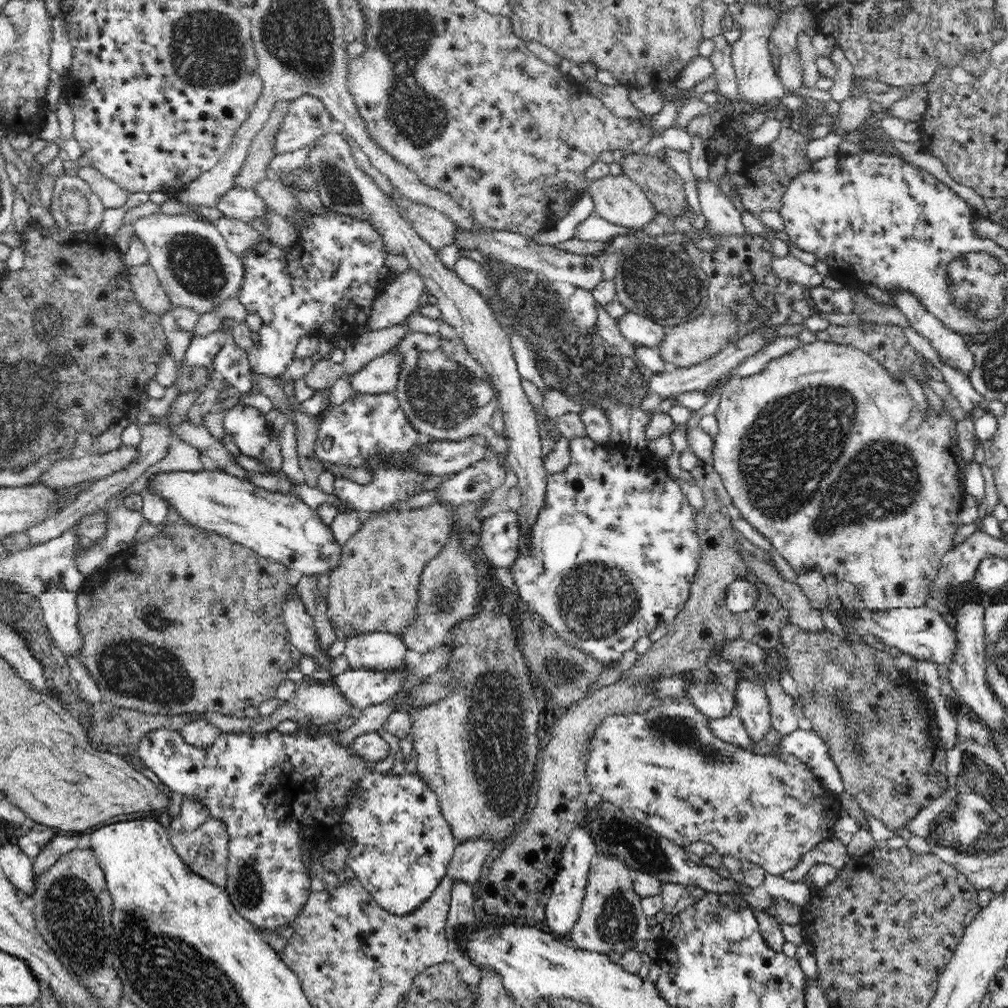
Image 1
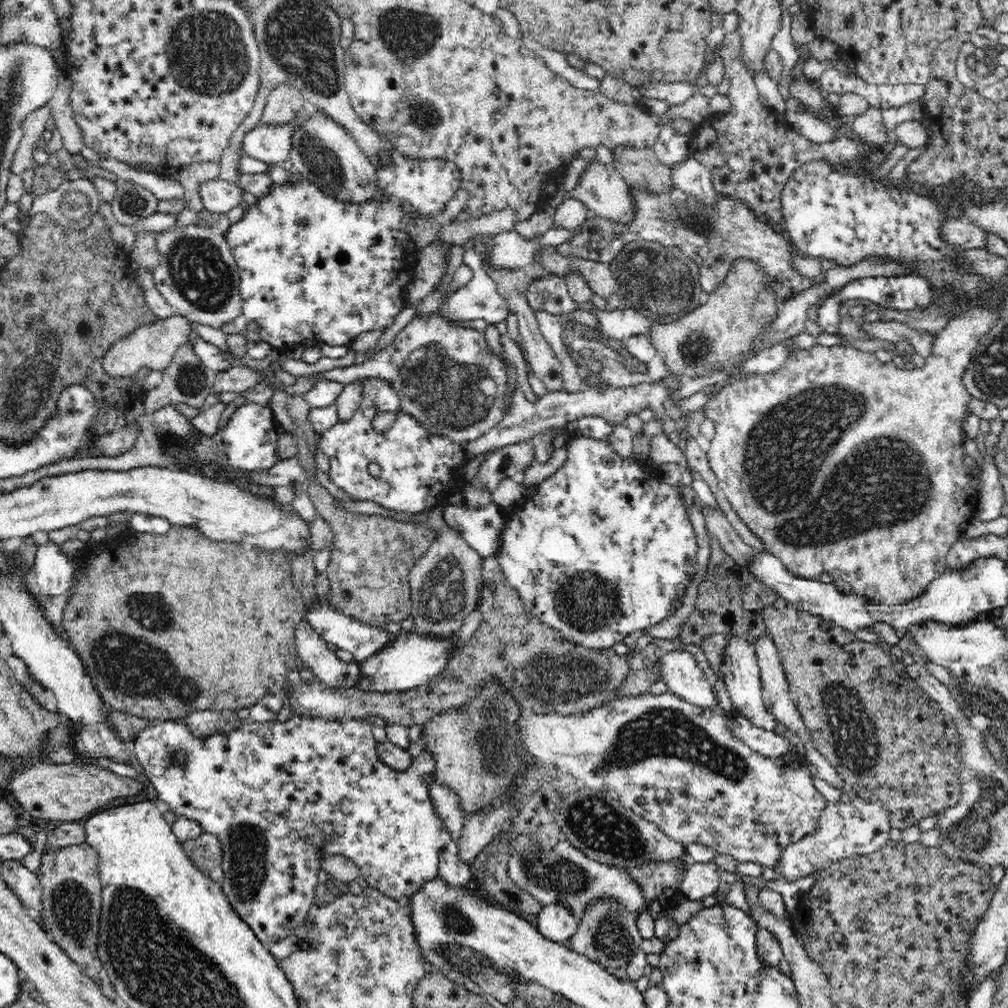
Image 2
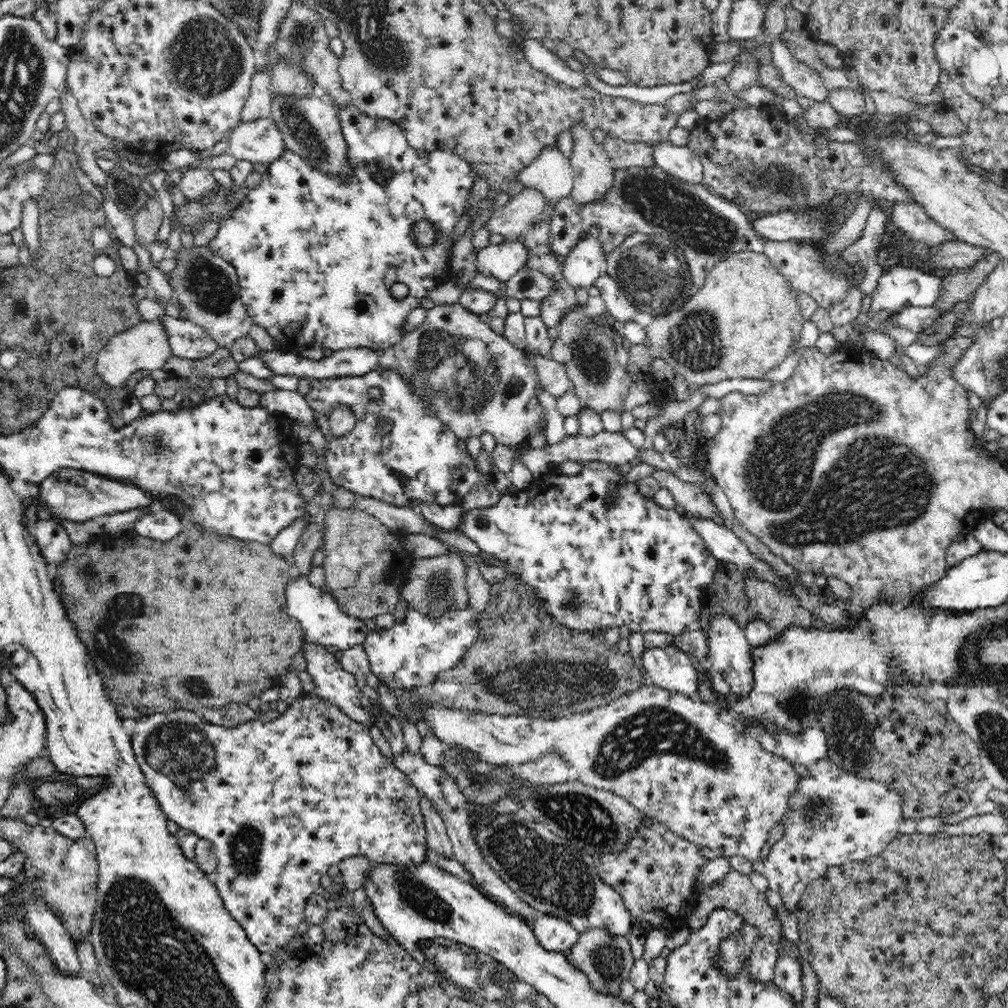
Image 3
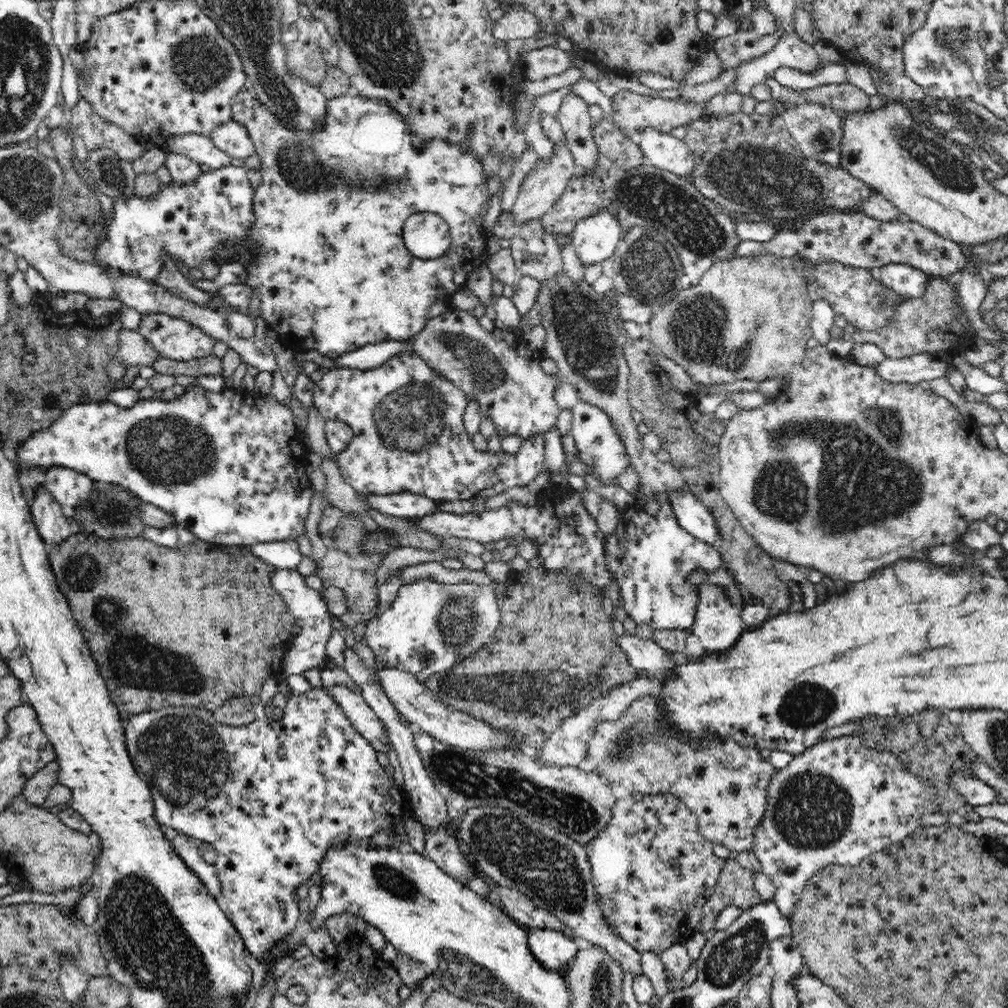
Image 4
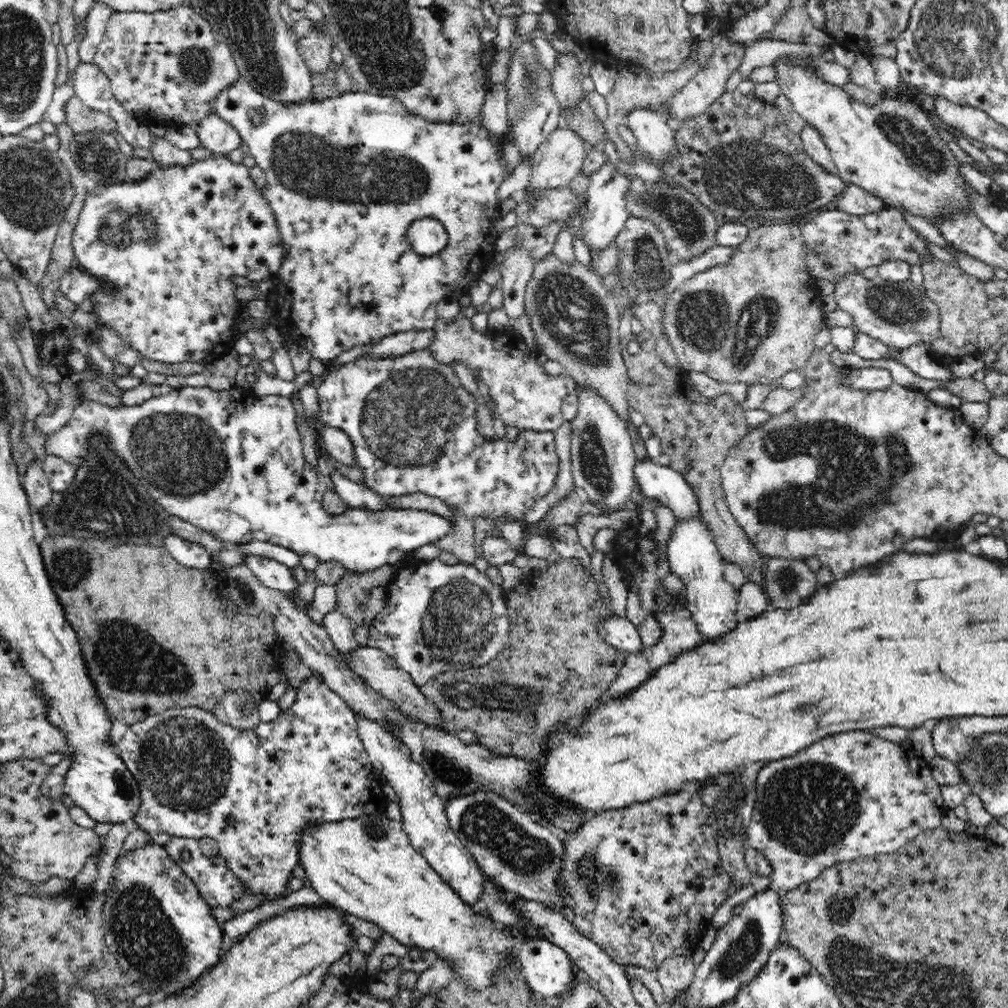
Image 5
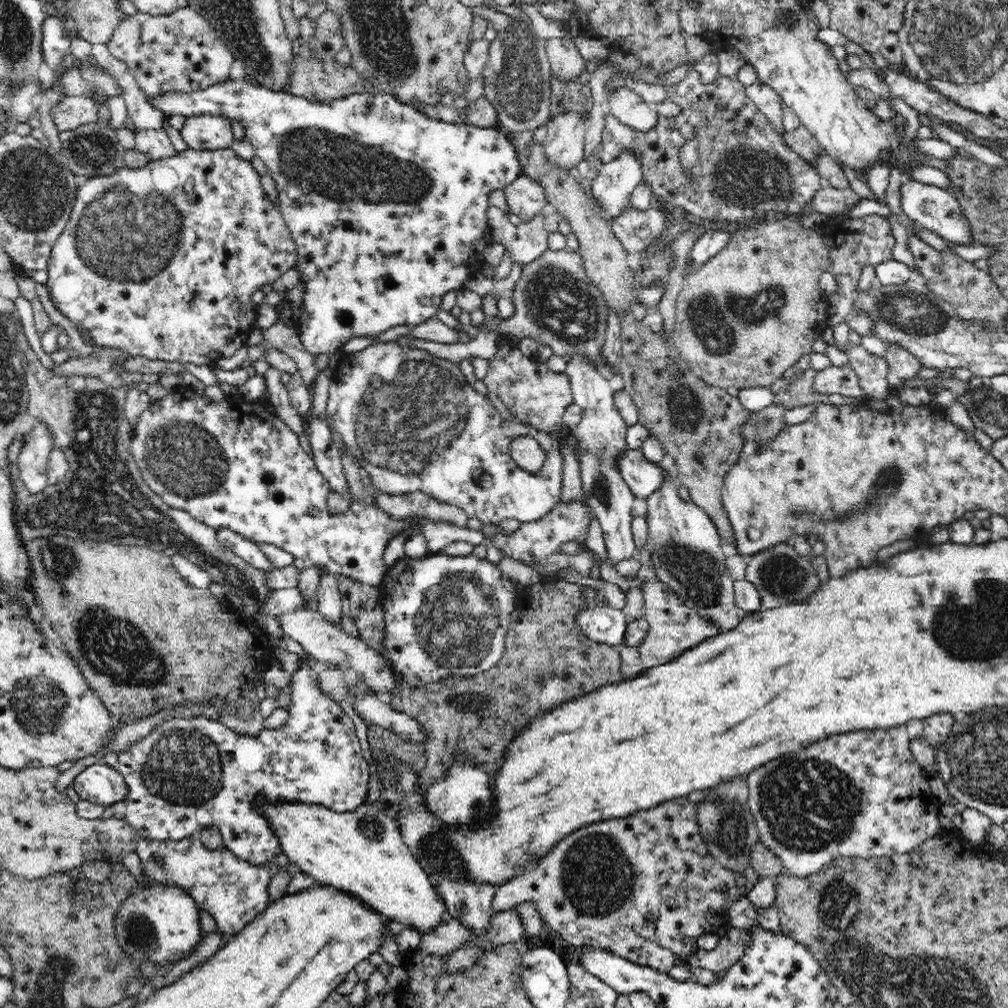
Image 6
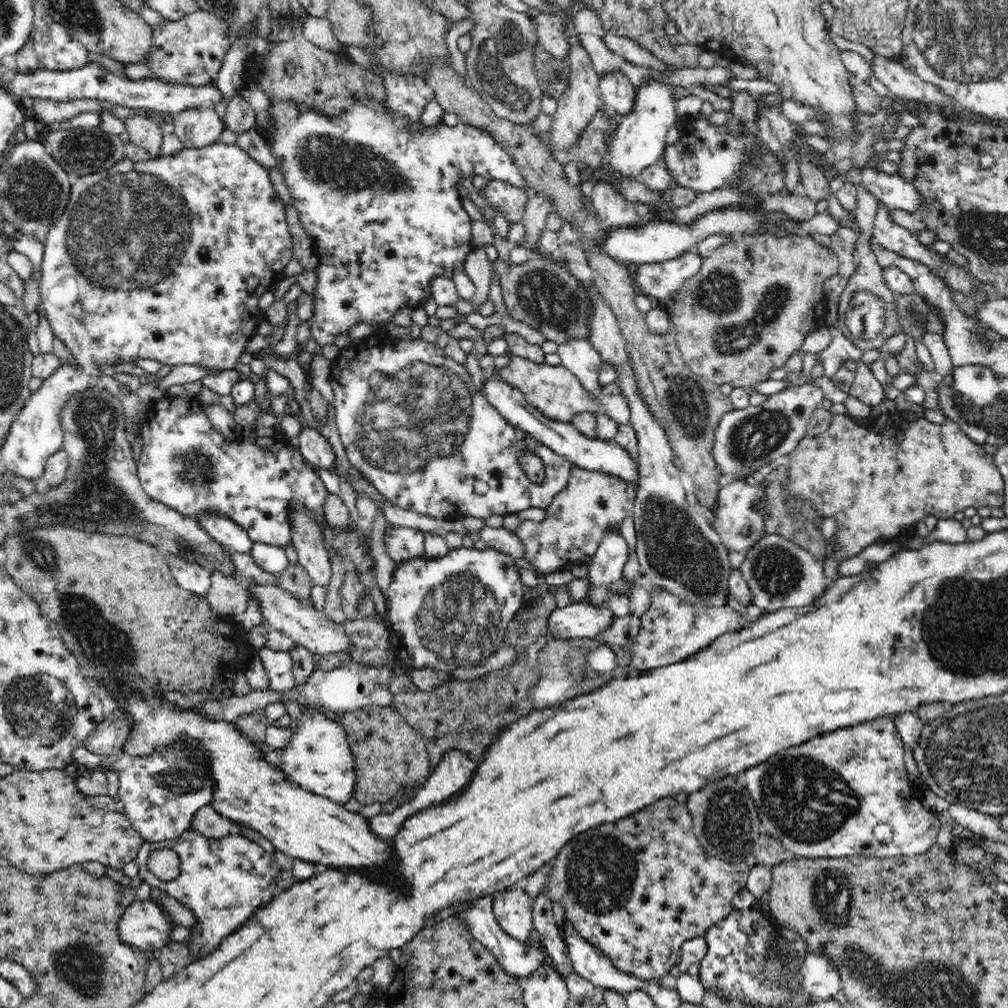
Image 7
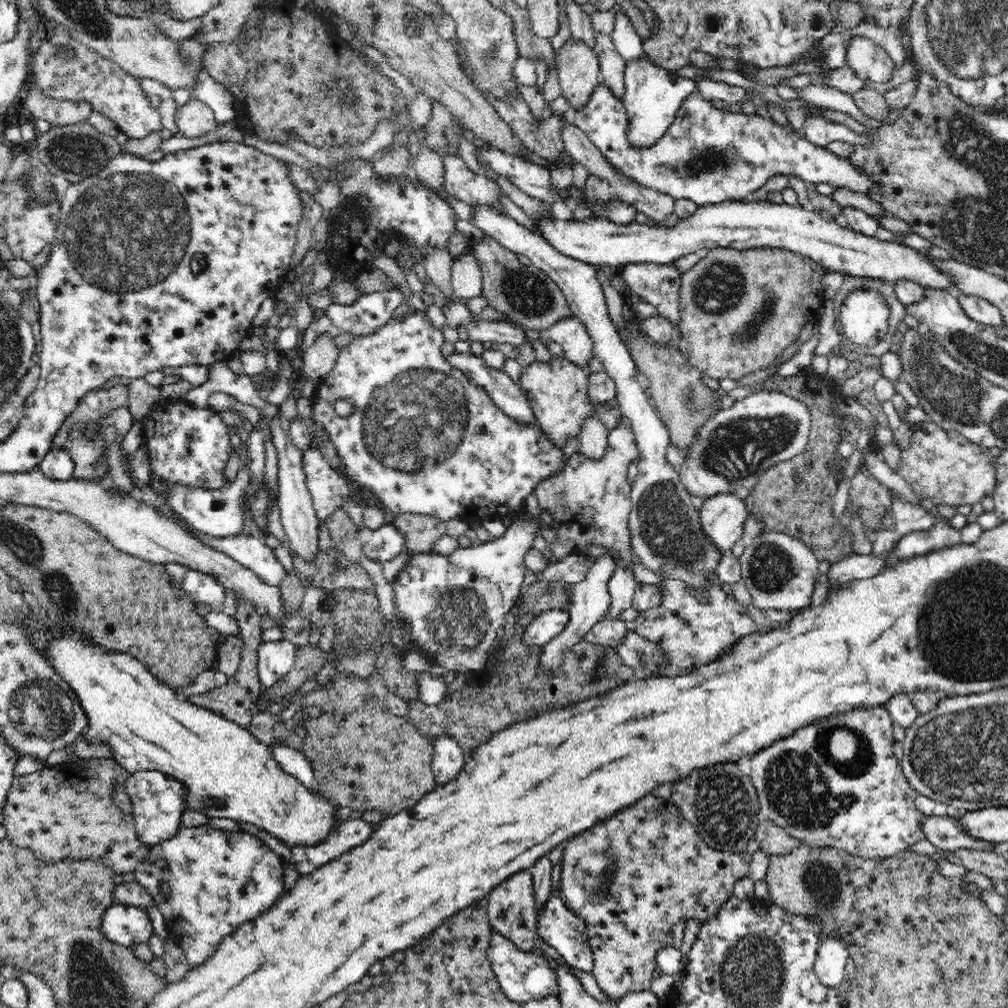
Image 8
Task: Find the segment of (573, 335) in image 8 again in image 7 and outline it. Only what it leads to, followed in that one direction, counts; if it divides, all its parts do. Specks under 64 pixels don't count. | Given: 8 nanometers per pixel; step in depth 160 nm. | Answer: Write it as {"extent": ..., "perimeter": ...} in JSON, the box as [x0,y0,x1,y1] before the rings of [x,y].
{"extent":[557,339,605,396],"perimeter":[[[576,339],[562,343],[557,353],[561,364],[576,375],[586,394],[596,396],[605,386],[598,381],[603,360],[598,351],[589,343],[589,339]]]}

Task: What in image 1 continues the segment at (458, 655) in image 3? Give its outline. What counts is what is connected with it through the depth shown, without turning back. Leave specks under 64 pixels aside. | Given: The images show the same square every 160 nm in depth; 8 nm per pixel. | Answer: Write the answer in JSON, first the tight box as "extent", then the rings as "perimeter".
{"extent":[334,668,406,713],"perimeter":[[[348,668],[334,676],[336,689],[342,694],[344,704],[359,713],[390,698],[406,676],[404,673],[380,673],[364,669]]]}

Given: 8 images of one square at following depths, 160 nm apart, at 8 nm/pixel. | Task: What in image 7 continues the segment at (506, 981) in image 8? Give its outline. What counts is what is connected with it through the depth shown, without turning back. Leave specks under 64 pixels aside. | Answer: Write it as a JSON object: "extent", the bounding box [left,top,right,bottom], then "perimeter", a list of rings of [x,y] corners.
{"extent":[452,894,548,982],"perimeter":[[[487,894],[482,897],[472,897],[471,900],[456,901],[452,904],[460,912],[455,918],[462,919],[470,934],[479,942],[482,943],[490,952],[493,953],[494,957],[502,964],[502,967],[512,973],[513,976],[523,982],[524,979],[528,978],[528,974],[534,974],[536,968],[540,968],[545,961],[548,960],[548,956],[544,955],[544,951],[533,943],[519,941],[512,936],[508,936],[499,925],[497,917],[493,913],[493,898],[494,894]]]}

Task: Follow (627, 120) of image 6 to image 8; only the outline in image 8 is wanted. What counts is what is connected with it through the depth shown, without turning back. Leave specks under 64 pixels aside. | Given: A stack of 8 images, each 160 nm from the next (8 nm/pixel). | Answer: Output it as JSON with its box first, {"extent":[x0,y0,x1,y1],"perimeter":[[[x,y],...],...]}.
{"extent":[593,32,626,100],"perimeter":[[[595,32],[593,49],[599,58],[599,70],[604,77],[603,86],[606,86],[618,100],[623,100],[626,94],[624,79],[626,60],[616,51],[609,34]]]}

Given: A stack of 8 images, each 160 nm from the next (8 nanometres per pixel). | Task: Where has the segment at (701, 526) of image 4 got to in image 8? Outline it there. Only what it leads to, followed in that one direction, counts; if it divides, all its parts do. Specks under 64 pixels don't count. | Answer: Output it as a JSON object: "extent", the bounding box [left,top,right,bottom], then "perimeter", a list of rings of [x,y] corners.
{"extent":[446,352,536,423],"perimeter":[[[454,352],[446,357],[446,359],[452,363],[454,368],[461,369],[474,385],[480,386],[486,391],[488,395],[492,397],[494,404],[496,404],[498,408],[501,408],[508,416],[511,416],[512,419],[520,423],[531,423],[532,421],[536,421],[531,403],[520,384],[514,383],[512,378],[510,378],[510,376],[508,376],[502,369],[488,366],[482,357],[477,357],[473,354],[468,355]]]}

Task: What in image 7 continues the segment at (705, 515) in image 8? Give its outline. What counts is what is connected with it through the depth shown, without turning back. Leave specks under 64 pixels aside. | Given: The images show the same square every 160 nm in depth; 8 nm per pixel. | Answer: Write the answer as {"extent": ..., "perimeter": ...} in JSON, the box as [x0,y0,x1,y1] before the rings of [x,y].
{"extent":[712,478,764,553],"perimeter":[[[741,478],[734,479],[719,488],[717,505],[712,511],[717,533],[722,537],[722,542],[729,551],[746,553],[750,547],[764,538],[764,514],[754,508],[754,502],[758,502],[760,498],[764,498],[764,488],[750,486]]]}

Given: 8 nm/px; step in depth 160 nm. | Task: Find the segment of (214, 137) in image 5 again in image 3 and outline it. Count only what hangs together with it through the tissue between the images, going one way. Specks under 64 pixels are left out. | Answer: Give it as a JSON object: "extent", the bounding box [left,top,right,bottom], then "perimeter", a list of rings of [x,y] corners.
{"extent":[226,118,286,165],"perimeter":[[[258,118],[253,122],[240,122],[229,132],[226,152],[237,160],[269,165],[276,162],[286,149],[282,133],[270,118]]]}

